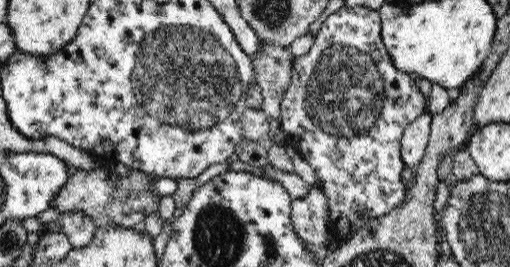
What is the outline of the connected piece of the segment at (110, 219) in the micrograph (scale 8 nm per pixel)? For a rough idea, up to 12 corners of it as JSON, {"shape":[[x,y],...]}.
{"shape":[[78,171],[56,191],[59,215],[131,228],[158,208],[156,176]]}

